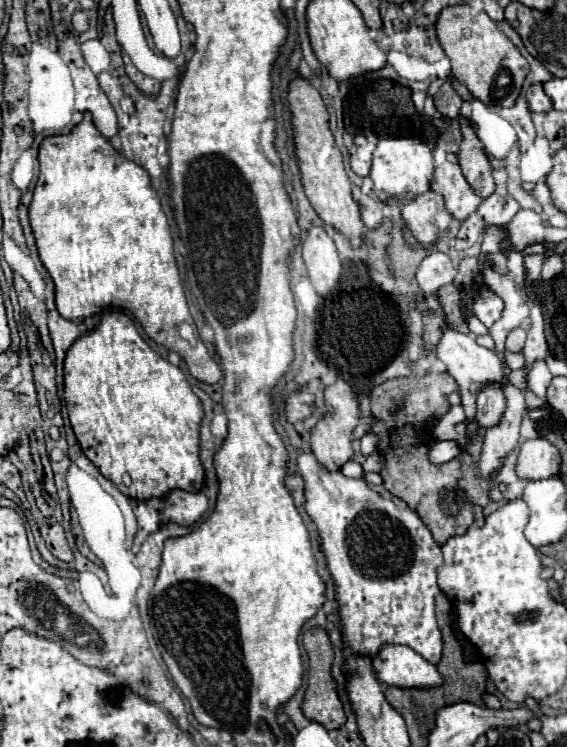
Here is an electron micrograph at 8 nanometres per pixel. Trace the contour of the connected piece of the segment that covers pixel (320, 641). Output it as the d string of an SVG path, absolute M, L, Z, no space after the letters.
M311 628L303 634L303 646L309 654L309 688L305 692L305 702L303 702L303 714L309 718L309 720L315 720L319 724L323 724L327 730L331 728L341 728L341 700L339 700L339 694L337 694L337 684L331 676L331 666L333 666L333 658L335 658L335 652L333 652L333 646L331 646L331 640L327 636L327 632L323 628Z

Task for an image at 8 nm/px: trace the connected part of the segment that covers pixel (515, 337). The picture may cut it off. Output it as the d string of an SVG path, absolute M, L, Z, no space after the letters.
M513 330L509 336L507 336L507 342L505 342L505 348L511 350L511 352L521 352L523 350L523 344L525 344L525 330Z

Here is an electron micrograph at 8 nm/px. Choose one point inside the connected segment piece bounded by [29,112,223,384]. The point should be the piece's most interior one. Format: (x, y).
(100, 231)

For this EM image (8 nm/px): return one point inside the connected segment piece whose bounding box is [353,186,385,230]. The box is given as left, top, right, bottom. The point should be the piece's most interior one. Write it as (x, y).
(371, 212)

